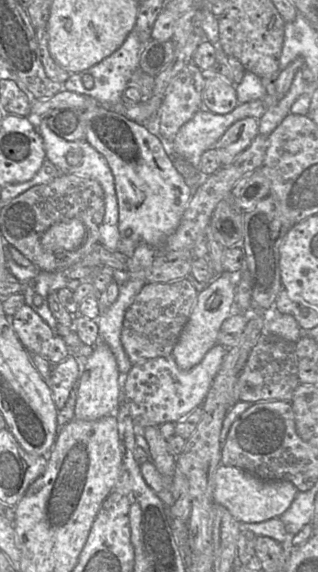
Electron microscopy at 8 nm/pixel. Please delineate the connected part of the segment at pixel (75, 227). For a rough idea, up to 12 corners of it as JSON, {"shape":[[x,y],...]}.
{"shape":[[75,218],[43,234],[49,251],[75,250],[84,230]]}

